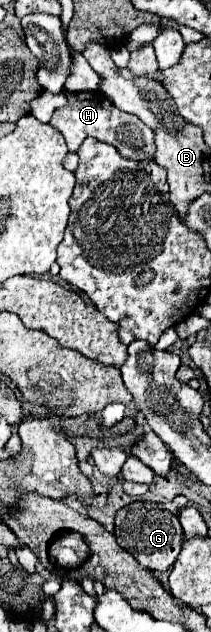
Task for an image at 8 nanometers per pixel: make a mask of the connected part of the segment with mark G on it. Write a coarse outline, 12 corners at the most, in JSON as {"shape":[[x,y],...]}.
{"shape":[[156,502],[116,514],[116,540],[166,572],[182,546],[178,516]]}

